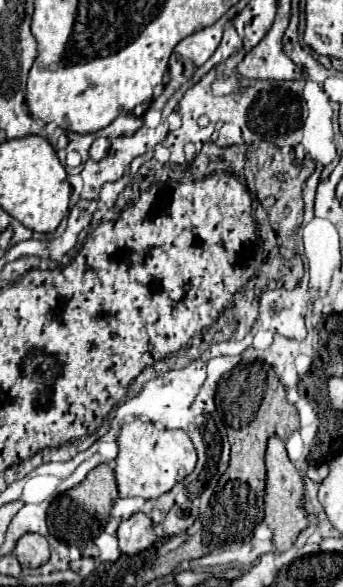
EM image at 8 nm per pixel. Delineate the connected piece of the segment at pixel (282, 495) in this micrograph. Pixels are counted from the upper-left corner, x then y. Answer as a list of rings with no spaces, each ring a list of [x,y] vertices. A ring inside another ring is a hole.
[[[276,435],[268,439],[266,449],[266,495],[264,495],[264,521],[272,529],[272,543],[278,551],[288,551],[302,529],[306,529],[306,513],[302,509],[302,475],[296,471],[286,455],[284,441]]]

